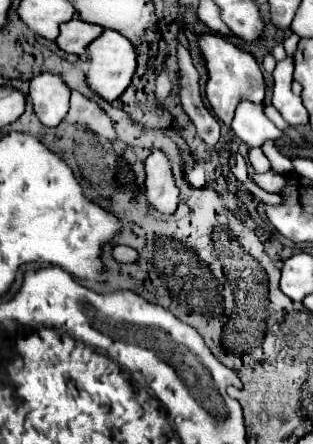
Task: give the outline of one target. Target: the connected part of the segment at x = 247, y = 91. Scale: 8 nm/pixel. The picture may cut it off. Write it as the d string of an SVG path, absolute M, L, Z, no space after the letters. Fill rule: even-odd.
M202 33L196 39L198 39L200 55L204 59L204 67L208 71L208 81L204 87L206 103L224 125L230 125L234 117L234 109L240 99L250 99L250 101L264 99L264 77L258 59L242 45L234 45L232 41L228 41L218 33Z

